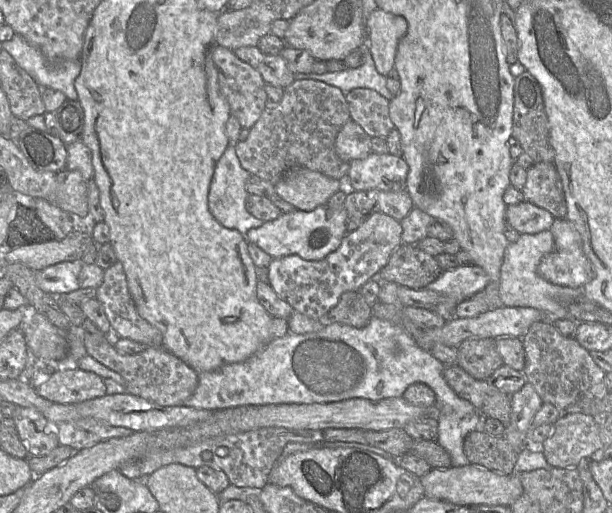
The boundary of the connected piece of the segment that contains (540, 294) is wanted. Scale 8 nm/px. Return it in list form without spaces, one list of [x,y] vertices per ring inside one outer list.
[[[550,230],[536,234],[521,234],[516,242],[510,243],[504,253],[499,281],[499,296],[503,306],[529,307],[545,314],[545,320],[553,323],[556,319],[568,317],[567,305],[582,295],[582,288],[556,285],[540,277],[538,266],[544,256],[554,249],[554,238]]]

